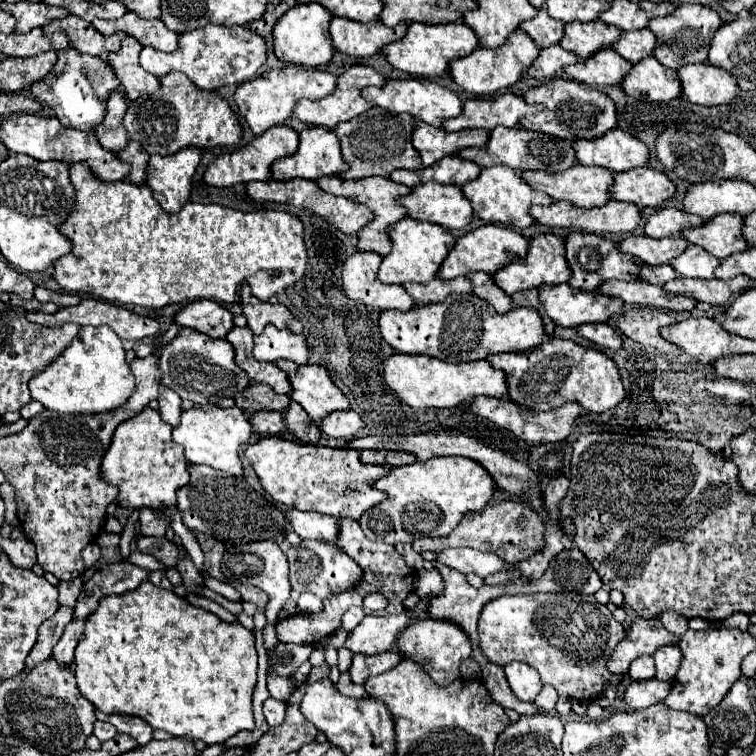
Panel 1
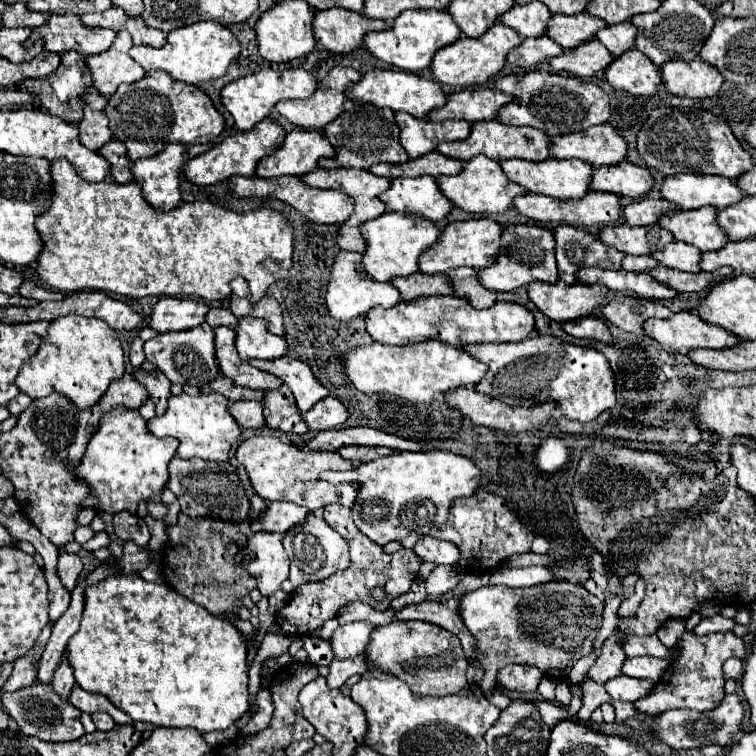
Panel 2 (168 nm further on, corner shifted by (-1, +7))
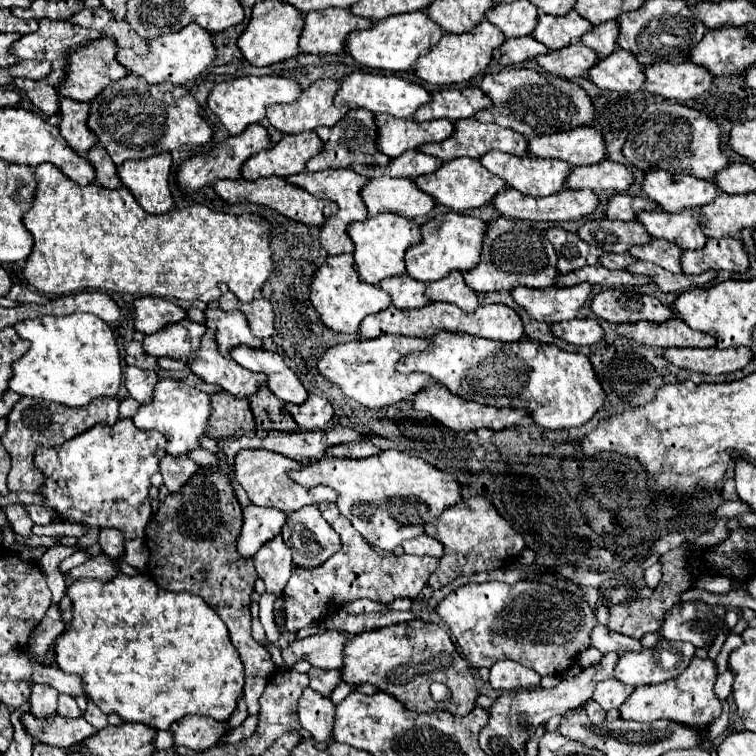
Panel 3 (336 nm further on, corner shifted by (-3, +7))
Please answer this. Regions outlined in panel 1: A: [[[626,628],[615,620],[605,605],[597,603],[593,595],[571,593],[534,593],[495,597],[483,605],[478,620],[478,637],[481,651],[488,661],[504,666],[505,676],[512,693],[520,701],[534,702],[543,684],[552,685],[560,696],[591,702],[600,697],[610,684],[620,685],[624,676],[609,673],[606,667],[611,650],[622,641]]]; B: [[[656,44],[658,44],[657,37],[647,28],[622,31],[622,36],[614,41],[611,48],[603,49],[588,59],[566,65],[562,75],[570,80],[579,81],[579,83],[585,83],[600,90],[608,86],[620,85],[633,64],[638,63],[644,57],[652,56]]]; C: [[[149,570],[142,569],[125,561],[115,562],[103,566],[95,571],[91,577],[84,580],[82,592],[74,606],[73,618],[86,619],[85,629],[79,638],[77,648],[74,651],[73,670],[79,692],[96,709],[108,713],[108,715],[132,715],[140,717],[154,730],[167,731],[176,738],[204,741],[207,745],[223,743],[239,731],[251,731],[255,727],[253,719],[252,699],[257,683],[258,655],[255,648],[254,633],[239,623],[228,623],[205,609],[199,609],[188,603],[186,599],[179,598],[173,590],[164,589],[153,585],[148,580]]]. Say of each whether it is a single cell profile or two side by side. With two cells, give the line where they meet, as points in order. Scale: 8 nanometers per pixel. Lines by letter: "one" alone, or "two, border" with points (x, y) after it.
A: two, border (504, 666), (509, 662), (519, 660), (530, 665), (544, 683)
B: two, border (611, 48), (622, 56), (632, 64)
C: two, border (147, 580), (141, 582), (134, 589), (120, 594), (105, 595), (86, 618)

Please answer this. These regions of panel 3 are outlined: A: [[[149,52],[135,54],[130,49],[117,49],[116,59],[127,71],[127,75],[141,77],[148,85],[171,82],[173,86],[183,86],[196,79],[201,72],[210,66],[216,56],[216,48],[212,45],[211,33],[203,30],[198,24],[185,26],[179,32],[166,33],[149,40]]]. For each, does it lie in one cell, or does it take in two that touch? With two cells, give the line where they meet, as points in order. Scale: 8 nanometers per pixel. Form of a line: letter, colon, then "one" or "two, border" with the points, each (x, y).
A: one

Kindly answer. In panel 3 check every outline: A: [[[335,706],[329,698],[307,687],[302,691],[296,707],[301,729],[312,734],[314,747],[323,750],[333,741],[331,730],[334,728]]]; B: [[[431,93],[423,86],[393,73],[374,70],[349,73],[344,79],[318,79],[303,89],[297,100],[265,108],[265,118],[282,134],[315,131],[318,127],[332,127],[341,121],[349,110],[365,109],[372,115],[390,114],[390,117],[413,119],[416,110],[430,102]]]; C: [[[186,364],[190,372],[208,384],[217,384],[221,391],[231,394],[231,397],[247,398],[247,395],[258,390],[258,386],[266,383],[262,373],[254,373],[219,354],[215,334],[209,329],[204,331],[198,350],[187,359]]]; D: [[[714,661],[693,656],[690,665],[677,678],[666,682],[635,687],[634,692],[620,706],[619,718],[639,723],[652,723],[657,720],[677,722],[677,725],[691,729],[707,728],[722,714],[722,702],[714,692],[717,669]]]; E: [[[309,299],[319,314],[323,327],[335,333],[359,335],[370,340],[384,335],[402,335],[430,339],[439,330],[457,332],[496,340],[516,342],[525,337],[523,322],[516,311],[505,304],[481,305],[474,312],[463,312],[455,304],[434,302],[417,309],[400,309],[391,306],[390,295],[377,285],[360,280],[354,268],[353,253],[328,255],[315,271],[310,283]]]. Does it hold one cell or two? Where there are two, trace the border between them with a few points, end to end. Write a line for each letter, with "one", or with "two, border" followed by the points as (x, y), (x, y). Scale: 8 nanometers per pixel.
A: one
B: two, border (340, 80), (332, 101), (349, 109)
C: one
D: one
E: two, border (390, 305), (376, 313), (370, 313), (359, 324), (358, 333)

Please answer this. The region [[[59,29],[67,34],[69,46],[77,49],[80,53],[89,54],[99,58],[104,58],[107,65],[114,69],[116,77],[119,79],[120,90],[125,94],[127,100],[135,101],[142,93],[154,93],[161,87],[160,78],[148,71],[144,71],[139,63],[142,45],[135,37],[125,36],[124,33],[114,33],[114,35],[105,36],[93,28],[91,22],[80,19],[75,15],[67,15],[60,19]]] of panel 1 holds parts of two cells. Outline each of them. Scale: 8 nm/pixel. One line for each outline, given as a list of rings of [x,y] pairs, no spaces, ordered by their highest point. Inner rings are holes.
[[[67,15],[60,19],[59,29],[67,34],[69,46],[80,53],[102,58],[106,54],[119,51],[124,39],[124,33],[114,33],[105,36],[93,28],[91,22],[80,19],[75,15]]]
[[[124,37],[119,51],[106,54],[104,60],[114,69],[120,90],[127,100],[135,101],[142,93],[154,93],[161,87],[160,78],[144,71],[139,63],[142,45],[135,37]]]

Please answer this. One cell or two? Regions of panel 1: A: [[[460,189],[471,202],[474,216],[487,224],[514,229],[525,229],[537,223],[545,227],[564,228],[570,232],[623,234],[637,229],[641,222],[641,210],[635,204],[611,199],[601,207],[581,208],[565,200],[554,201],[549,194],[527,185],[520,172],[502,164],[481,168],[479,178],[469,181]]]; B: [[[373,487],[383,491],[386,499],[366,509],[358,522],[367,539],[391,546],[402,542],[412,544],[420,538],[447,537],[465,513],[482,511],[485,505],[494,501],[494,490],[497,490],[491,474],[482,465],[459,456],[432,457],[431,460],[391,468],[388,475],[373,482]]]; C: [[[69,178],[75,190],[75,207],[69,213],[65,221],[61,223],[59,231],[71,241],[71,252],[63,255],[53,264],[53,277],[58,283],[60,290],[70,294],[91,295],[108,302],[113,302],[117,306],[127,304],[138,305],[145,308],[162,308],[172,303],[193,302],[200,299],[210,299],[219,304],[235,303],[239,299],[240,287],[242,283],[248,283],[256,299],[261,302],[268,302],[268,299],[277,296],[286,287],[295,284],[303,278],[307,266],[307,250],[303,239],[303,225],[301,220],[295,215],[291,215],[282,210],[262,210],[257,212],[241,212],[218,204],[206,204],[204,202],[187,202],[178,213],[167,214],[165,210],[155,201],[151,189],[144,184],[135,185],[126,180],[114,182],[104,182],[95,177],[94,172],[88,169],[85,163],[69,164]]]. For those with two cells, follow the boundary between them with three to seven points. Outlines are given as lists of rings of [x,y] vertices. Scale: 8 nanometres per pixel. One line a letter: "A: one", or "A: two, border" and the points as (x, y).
A: two, border (554, 201), (546, 205), (534, 204), (529, 209), (529, 214), (536, 222)
B: one
C: one

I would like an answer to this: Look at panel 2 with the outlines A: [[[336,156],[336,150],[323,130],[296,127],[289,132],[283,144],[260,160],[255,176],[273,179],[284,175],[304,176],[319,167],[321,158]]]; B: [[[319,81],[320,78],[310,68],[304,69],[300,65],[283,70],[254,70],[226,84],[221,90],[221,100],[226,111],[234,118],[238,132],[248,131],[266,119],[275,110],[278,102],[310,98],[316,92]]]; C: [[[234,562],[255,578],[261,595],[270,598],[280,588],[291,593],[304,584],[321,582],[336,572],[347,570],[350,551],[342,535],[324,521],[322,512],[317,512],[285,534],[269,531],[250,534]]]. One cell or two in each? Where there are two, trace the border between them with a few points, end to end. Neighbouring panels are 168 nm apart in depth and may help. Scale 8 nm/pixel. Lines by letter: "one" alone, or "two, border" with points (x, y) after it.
A: one
B: one
C: two, border (283, 534), (282, 545), (290, 563), (287, 577), (280, 584), (281, 587)

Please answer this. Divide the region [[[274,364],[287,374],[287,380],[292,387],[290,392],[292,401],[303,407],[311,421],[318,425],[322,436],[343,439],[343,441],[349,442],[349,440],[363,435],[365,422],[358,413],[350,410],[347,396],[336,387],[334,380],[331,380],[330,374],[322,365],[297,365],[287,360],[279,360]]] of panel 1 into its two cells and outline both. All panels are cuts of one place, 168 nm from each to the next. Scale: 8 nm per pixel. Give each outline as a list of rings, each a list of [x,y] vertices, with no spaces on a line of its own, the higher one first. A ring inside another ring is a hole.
[[[279,360],[279,362],[274,362],[274,364],[287,374],[287,380],[292,387],[290,392],[292,401],[299,403],[303,407],[304,412],[307,412],[307,416],[311,418],[311,421],[318,423],[330,413],[350,410],[347,396],[336,387],[334,380],[331,380],[330,374],[322,365],[297,365],[287,360]]]
[[[352,410],[335,411],[323,417],[322,421],[316,423],[321,430],[322,436],[343,439],[349,442],[363,435],[365,422],[358,413]]]

